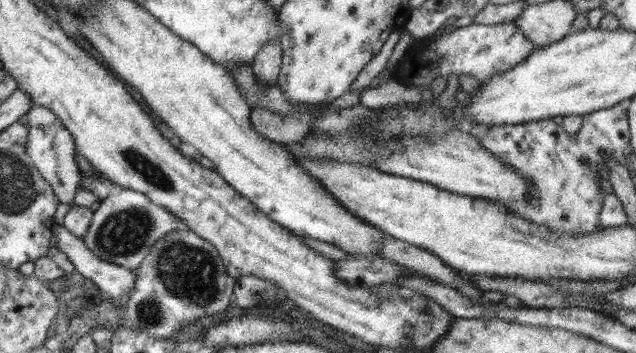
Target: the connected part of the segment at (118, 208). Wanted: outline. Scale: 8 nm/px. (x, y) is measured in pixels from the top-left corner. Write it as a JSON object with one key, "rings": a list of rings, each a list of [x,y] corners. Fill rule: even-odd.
{"rings":[[[115,185],[94,211],[90,228],[82,240],[99,259],[135,271],[150,251],[150,247],[167,234],[183,227],[164,206],[155,205],[145,194]]]}

